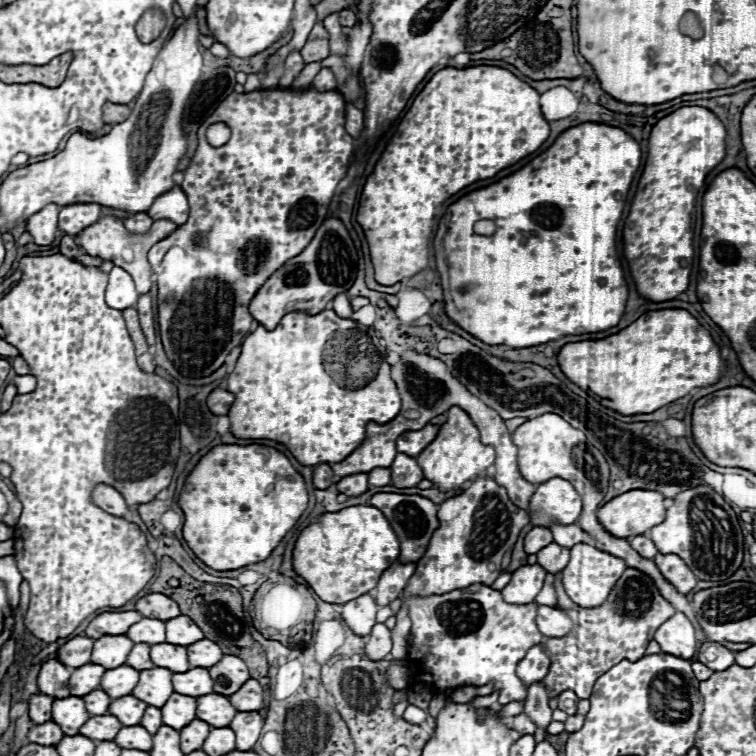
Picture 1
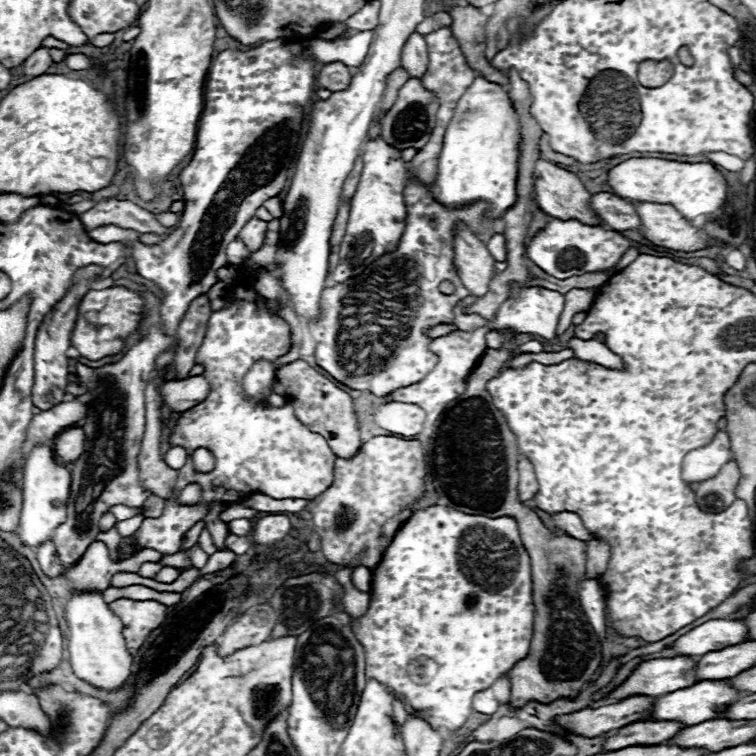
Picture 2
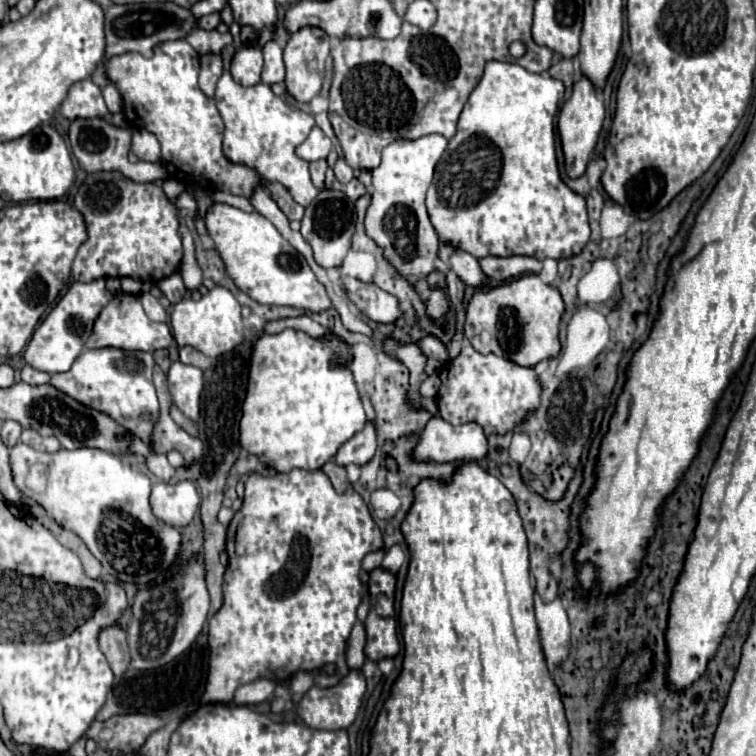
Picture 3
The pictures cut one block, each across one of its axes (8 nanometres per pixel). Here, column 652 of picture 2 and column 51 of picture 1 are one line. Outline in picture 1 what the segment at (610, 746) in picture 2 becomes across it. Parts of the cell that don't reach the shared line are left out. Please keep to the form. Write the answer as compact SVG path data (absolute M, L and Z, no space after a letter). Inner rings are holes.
M44 722L44 724L34 724L28 730L28 740L36 742L36 744L52 744L56 746L62 740L62 730L58 724L54 722Z

